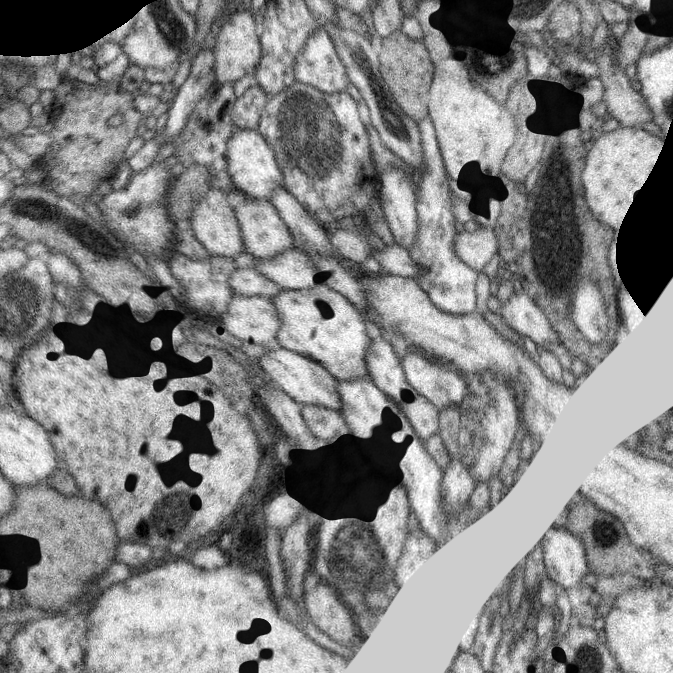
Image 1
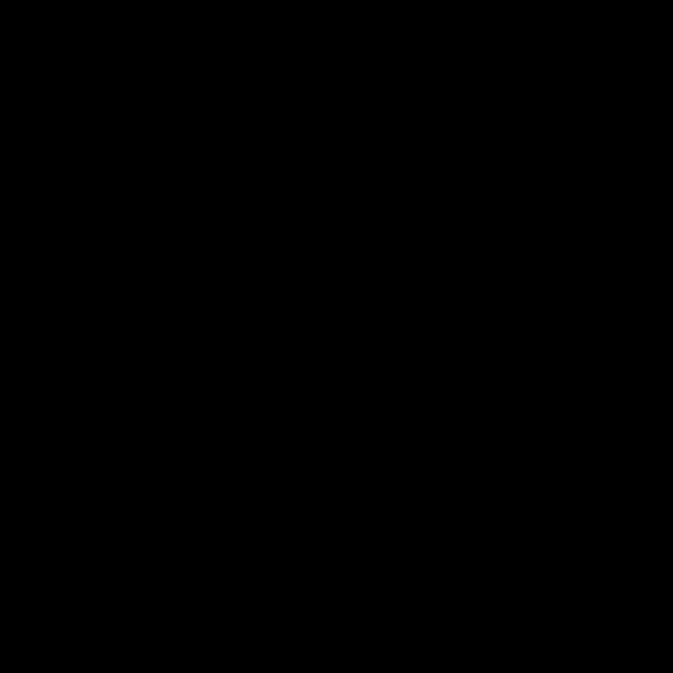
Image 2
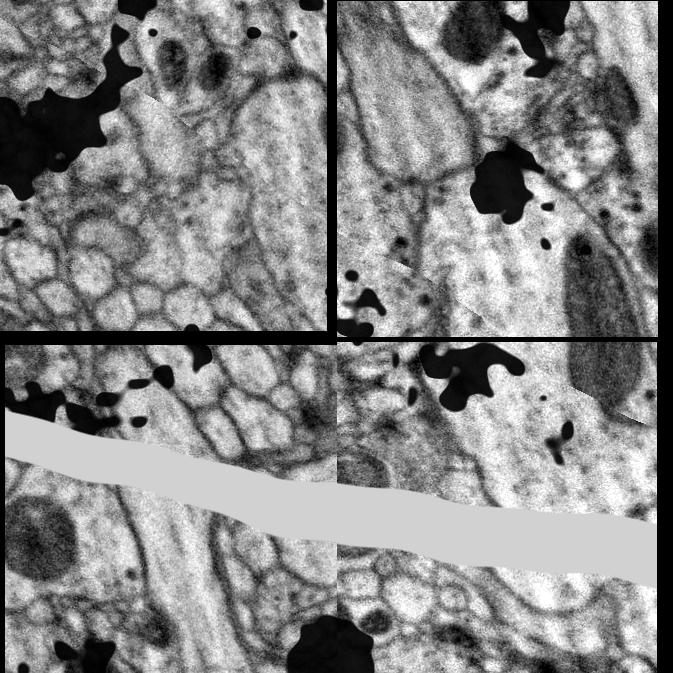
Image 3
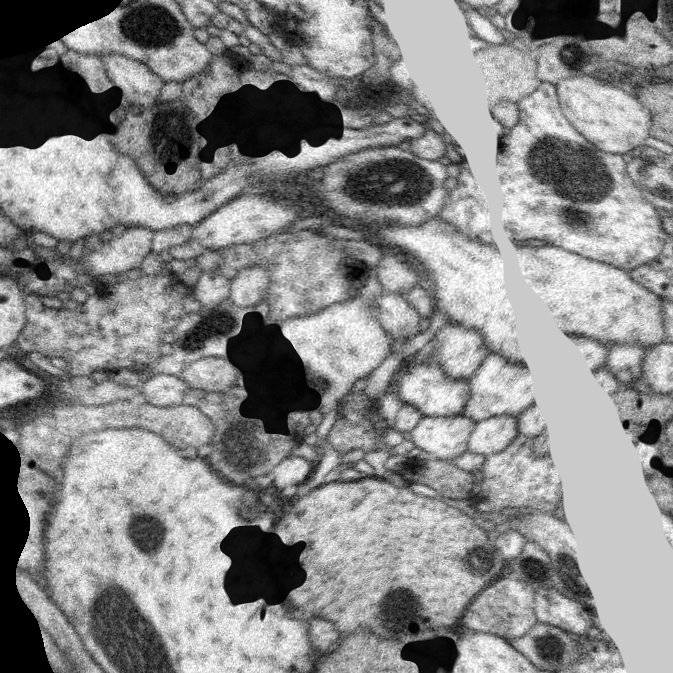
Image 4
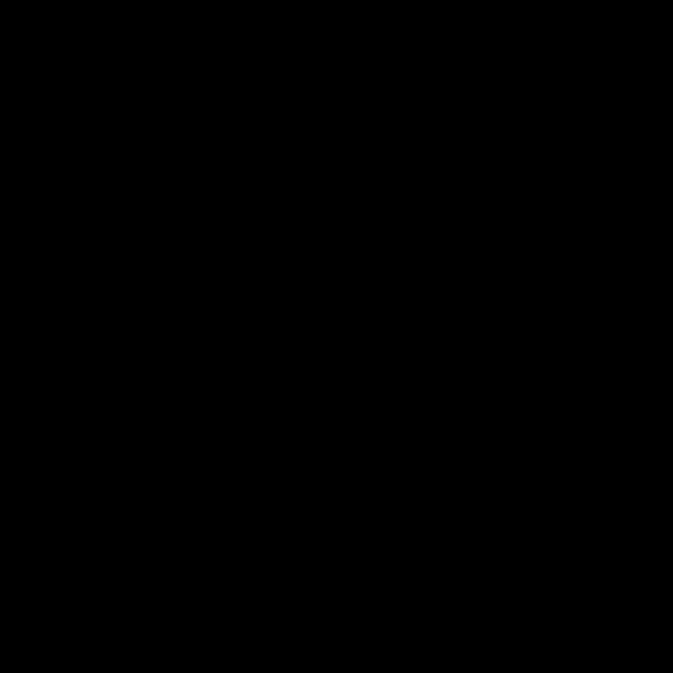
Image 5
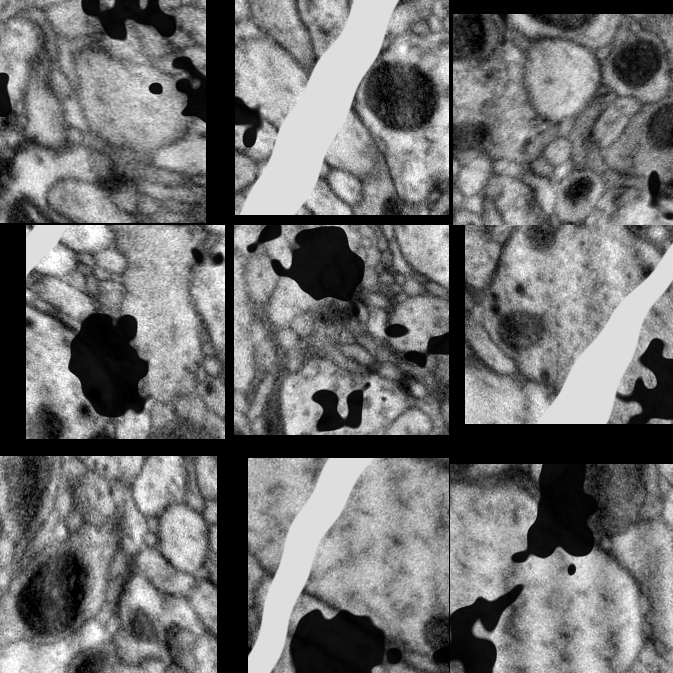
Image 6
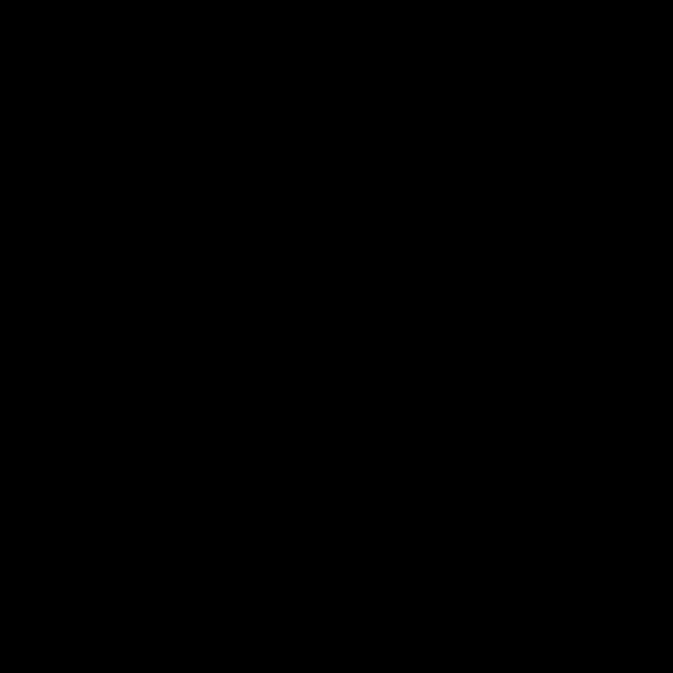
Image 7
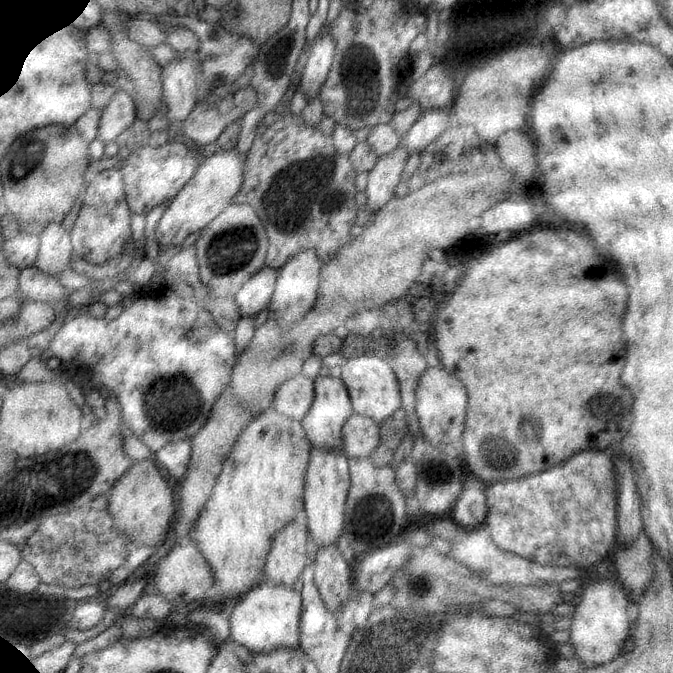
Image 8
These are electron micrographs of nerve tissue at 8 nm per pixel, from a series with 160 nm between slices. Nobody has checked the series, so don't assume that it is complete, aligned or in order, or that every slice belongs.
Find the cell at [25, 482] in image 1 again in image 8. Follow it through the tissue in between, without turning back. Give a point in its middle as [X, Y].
[600, 626]

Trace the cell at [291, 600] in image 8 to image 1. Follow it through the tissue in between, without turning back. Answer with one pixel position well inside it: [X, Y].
[252, 165]

